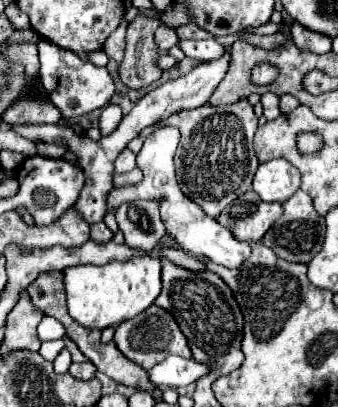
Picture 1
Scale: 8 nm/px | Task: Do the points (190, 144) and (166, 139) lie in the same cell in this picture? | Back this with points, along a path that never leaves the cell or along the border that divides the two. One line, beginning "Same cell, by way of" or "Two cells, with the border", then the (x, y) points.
Two cells, with the border (165, 126), (177, 127), (180, 132), (180, 142), (174, 163), (181, 190), (211, 218), (217, 219)

